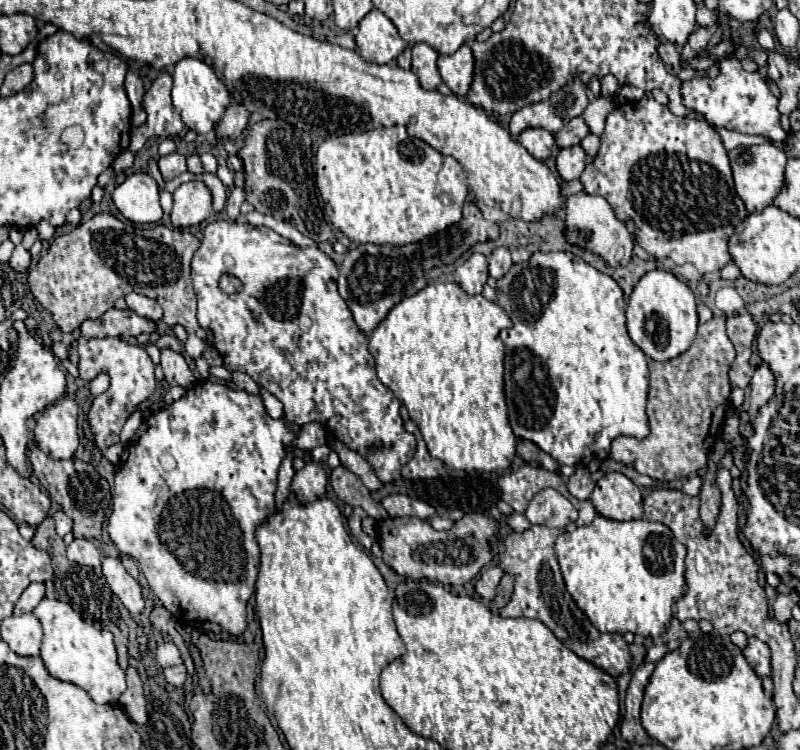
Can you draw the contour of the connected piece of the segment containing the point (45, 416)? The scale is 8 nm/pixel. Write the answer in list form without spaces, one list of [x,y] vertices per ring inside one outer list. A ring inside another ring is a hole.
[[[63,397],[49,411],[35,417],[32,445],[38,446],[53,459],[71,459],[79,447],[77,405]]]

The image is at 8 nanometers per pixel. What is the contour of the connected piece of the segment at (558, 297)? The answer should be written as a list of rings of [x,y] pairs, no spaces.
[[[549,251],[549,253],[533,253],[529,261],[513,265],[499,281],[497,281],[497,305],[505,309],[509,319],[513,321],[511,329],[501,331],[501,339],[507,347],[505,353],[505,397],[509,407],[509,421],[513,427],[513,433],[519,439],[529,439],[537,443],[545,453],[555,457],[561,465],[577,465],[577,463],[589,463],[591,459],[605,459],[609,457],[609,445],[619,435],[629,435],[635,439],[643,439],[649,435],[649,421],[645,413],[647,405],[647,391],[649,391],[649,369],[647,369],[647,357],[645,353],[631,341],[627,327],[625,327],[625,295],[617,281],[601,271],[597,271],[593,265],[585,263],[581,257],[575,257],[571,251]]]

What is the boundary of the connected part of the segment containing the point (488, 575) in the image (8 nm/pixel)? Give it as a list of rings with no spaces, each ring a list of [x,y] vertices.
[[[499,565],[487,567],[487,569],[481,573],[479,581],[475,583],[475,593],[477,593],[481,599],[489,599],[489,601],[491,601],[493,595],[495,595],[495,587],[499,585],[501,577],[503,577],[503,569],[501,569]]]

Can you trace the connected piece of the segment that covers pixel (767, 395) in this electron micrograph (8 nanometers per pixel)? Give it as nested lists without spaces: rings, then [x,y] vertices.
[[[763,363],[755,369],[751,387],[749,387],[749,407],[751,411],[759,411],[775,393],[775,373]]]

